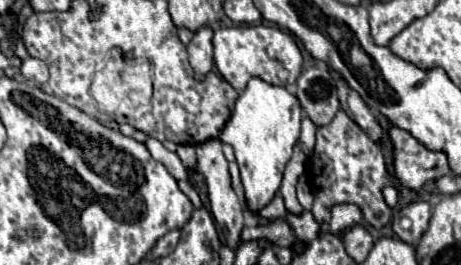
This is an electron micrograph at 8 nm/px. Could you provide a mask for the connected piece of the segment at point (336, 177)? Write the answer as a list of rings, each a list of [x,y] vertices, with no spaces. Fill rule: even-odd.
[[[340,109],[328,125],[316,129],[316,147],[310,155],[310,169],[316,185],[312,215],[318,223],[328,223],[332,217],[332,207],[340,203],[354,203],[362,211],[364,223],[378,231],[390,223],[392,209],[386,205],[382,189],[394,185],[394,177],[388,173],[380,145],[374,143],[344,113],[344,109]]]

